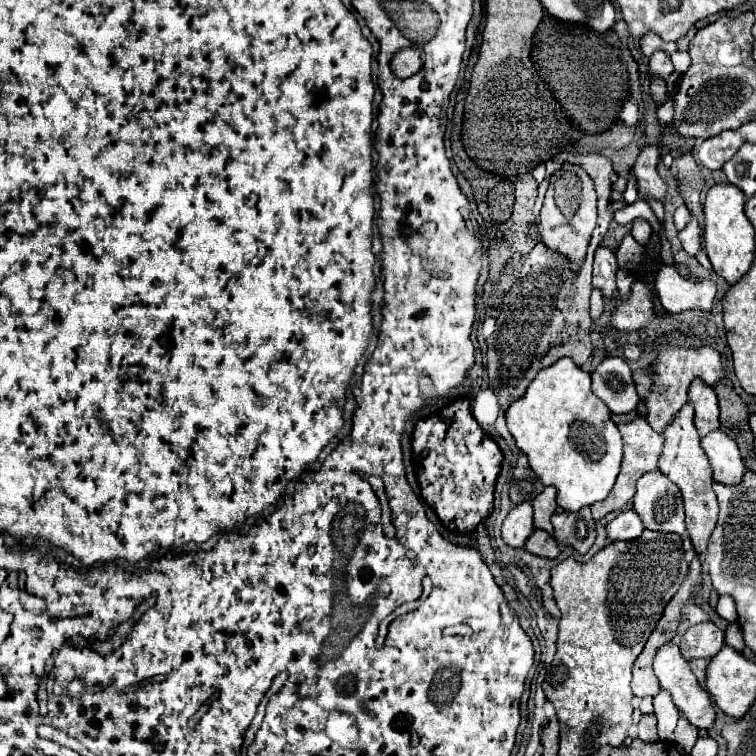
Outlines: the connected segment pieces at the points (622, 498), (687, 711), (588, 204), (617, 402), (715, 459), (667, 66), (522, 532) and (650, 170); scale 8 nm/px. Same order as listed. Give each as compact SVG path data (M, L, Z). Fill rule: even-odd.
M636 418L636 420L630 422L630 424L618 424L618 430L620 430L620 434L622 434L622 442L624 442L622 470L620 470L618 480L616 480L612 492L608 494L608 498L590 506L594 520L604 518L604 516L606 516L608 512L612 512L612 510L620 510L620 508L622 508L622 506L634 496L634 490L636 490L636 482L638 482L638 478L644 476L646 472L656 470L656 464L658 464L658 458L660 458L660 452L662 452L664 436L662 436L660 432L652 430L652 426L650 426L644 418Z
M676 634L676 638L662 646L654 658L654 674L658 676L660 680L660 686L664 690L668 690L674 698L674 704L678 706L678 710L688 718L688 722L696 728L710 728L714 724L714 708L712 708L712 700L710 700L710 694L706 690L702 690L702 686L698 684L698 678L692 674L688 662L684 660L684 656L680 654L678 650L678 644L680 644L680 636Z
M564 162L560 166L560 170L556 170L552 174L550 186L546 190L544 208L542 208L542 214L540 214L542 240L552 250L560 250L560 254L566 254L570 260L574 260L572 268L578 270L580 262L586 254L594 224L596 224L596 190L594 190L594 182L582 166Z
M606 358L592 372L592 390L614 414L628 414L640 404L632 370L624 358Z
M712 430L702 438L702 450L706 452L712 470L714 480L720 480L724 484L736 484L744 474L744 464L740 458L740 450L736 442L726 436L722 430Z
M660 50L654 52L652 58L650 58L650 64L648 64L648 78L650 78L650 82L654 78L662 78L666 82L672 72L674 72L674 68L672 68L672 62L670 62L668 54L660 52Z
M520 502L512 508L512 512L506 516L502 524L502 538L510 546L524 546L526 538L534 532L532 522L532 504Z
M658 138L658 142L642 148L642 152L632 168L632 174L638 180L640 196L652 196L656 200L662 200L666 194L666 184L662 182L662 178L656 172L656 166L660 162L660 152L662 152L662 144Z

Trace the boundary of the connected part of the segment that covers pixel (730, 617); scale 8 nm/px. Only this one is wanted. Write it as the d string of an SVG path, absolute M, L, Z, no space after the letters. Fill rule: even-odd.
M720 596L718 606L716 606L716 612L718 612L724 620L728 620L730 624L738 620L738 614L736 614L736 608L734 608L734 602L732 602L732 598L728 598L728 596Z

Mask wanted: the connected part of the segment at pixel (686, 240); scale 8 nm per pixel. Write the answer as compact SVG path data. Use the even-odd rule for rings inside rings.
M690 214L690 222L680 230L680 242L682 248L690 254L690 256L698 256L704 246L702 246L702 230L700 230L700 222L694 214Z

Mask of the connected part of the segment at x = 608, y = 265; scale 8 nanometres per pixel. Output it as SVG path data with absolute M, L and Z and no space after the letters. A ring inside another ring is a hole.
M600 246L594 254L594 276L592 276L592 286L600 288L604 292L604 298L612 298L616 292L616 272L618 272L618 262L616 256Z

